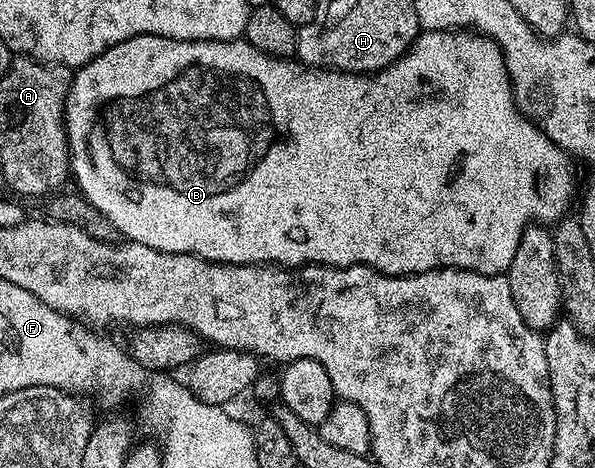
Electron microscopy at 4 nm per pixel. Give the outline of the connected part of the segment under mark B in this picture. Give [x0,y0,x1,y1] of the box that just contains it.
[64,29,576,275]

